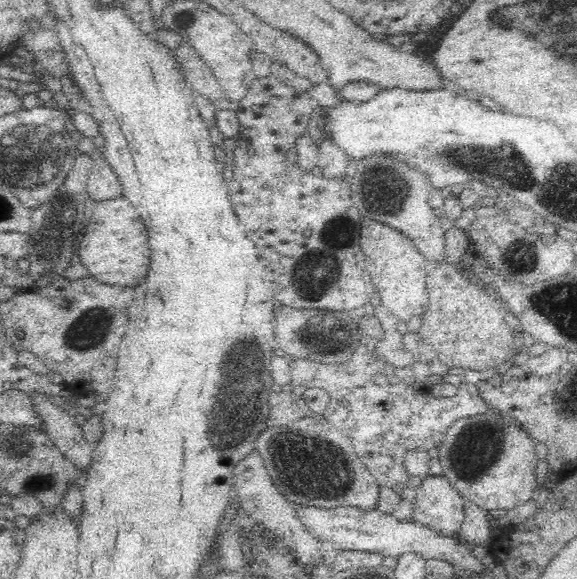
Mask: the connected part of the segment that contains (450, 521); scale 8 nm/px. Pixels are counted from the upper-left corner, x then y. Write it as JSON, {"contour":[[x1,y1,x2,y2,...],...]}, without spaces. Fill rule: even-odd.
{"contour":[[441,476,421,480,413,499,413,522,421,524,444,537,455,536,465,519,464,497,453,484]]}

